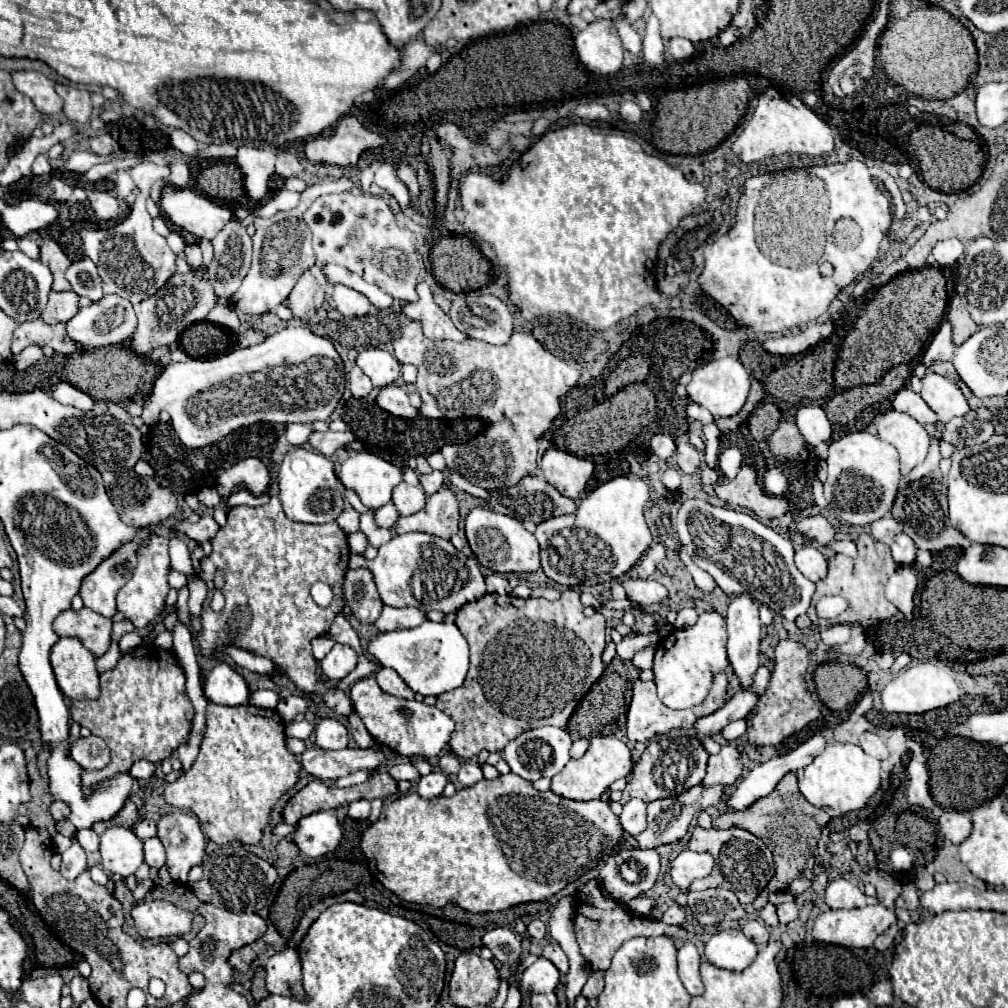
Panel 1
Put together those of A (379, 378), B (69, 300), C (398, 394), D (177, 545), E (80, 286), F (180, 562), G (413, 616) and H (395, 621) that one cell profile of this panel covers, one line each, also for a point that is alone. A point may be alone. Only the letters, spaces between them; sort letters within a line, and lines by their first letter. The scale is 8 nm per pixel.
A
B
C
D F
E
G H

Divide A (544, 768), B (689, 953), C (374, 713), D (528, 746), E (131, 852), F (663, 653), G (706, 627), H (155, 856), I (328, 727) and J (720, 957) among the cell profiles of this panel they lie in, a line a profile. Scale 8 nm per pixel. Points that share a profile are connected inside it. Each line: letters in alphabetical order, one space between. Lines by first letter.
A D
B
C
E
F G
H
I
J

